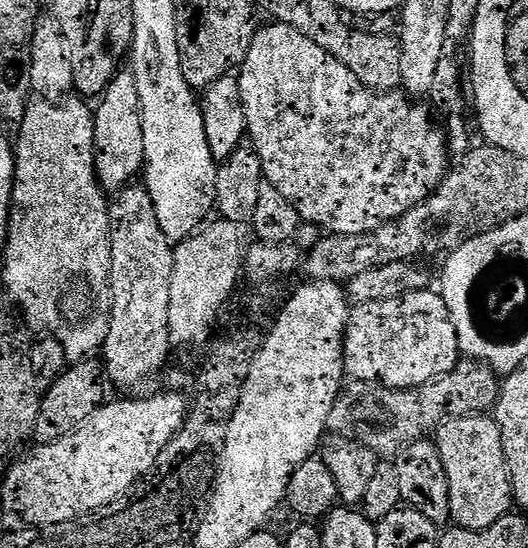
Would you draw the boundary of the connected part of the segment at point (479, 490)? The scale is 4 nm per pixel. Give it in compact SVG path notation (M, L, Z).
M490 415L456 416L445 420L434 433L433 443L441 454L441 462L445 466L445 478L449 478L451 520L458 527L480 532L493 526L501 517L512 511L511 475L507 469L507 459L501 442L501 430Z

